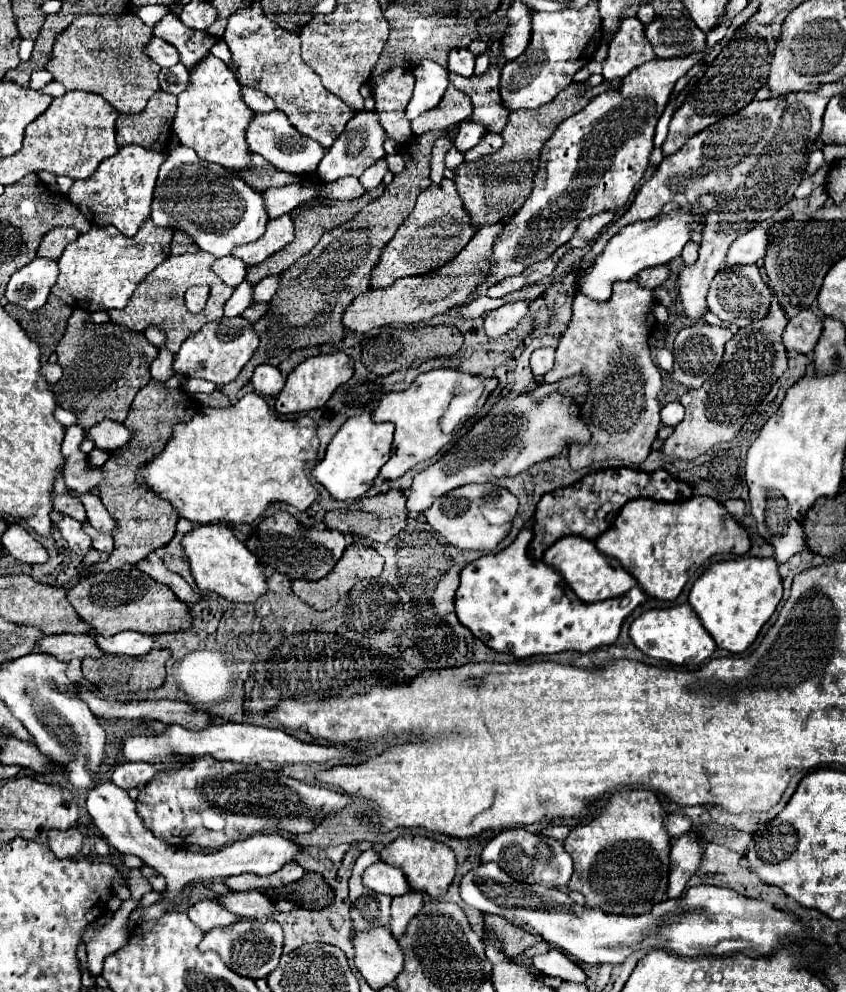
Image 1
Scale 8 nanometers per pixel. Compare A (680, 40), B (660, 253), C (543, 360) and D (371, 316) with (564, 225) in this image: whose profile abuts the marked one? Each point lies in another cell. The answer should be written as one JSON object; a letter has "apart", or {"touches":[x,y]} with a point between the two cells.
{"A":{"touches":[680,56]},"B":"apart","C":"apart","D":{"touches":[492,250]}}

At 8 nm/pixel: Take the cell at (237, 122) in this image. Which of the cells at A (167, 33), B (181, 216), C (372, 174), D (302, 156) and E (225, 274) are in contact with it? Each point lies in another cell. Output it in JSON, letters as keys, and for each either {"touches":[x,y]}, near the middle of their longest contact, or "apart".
{"A":{"touches":[200,61]},"B":{"touches":[206,160]},"C":"apart","D":{"touches":[245,130]},"E":"apart"}

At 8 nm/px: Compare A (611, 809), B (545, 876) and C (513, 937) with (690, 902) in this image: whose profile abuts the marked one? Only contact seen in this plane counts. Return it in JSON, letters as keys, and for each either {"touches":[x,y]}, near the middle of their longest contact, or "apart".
{"A":{"touches":[625,914]},"B":{"touches":[515,878]},"C":{"touches":[514,924]}}

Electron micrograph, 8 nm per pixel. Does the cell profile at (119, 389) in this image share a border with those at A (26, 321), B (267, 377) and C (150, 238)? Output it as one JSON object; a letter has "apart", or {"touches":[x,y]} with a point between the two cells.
{"A":{"touches":[64,331]},"B":"apart","C":{"touches":[84,309]}}

